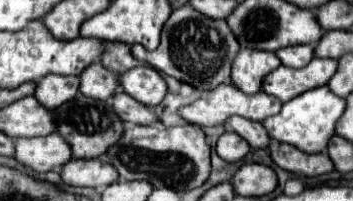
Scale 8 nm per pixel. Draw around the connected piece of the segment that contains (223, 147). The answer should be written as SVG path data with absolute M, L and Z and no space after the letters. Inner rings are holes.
M223 132L219 136L219 140L217 140L215 150L217 150L217 154L223 160L237 162L237 160L241 160L251 150L251 146L239 134L235 134L235 132Z

